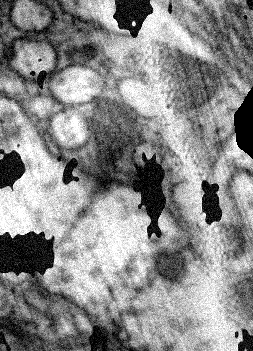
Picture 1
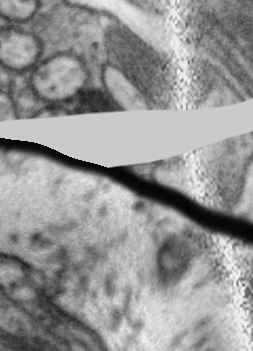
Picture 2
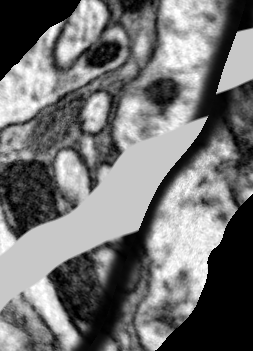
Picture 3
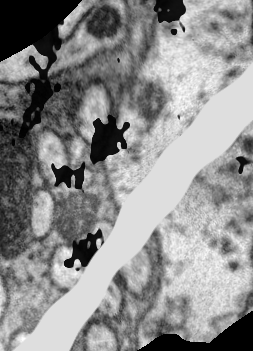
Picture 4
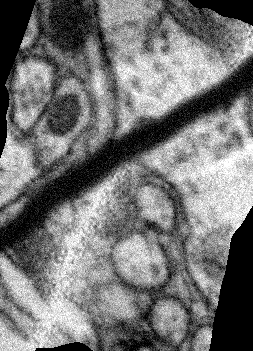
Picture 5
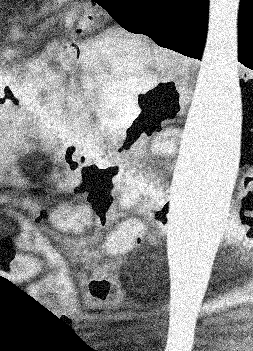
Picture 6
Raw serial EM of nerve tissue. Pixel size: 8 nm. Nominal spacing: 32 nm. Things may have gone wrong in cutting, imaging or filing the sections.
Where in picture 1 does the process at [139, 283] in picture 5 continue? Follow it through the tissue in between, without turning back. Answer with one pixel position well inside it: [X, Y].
[76, 85]

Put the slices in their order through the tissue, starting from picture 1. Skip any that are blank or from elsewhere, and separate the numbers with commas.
1, 6, 2, 4, 3, 5

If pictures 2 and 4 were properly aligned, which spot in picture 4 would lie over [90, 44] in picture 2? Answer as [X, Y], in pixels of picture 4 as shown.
[32, 260]

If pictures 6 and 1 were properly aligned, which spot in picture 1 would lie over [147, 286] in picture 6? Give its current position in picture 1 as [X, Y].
[202, 80]

